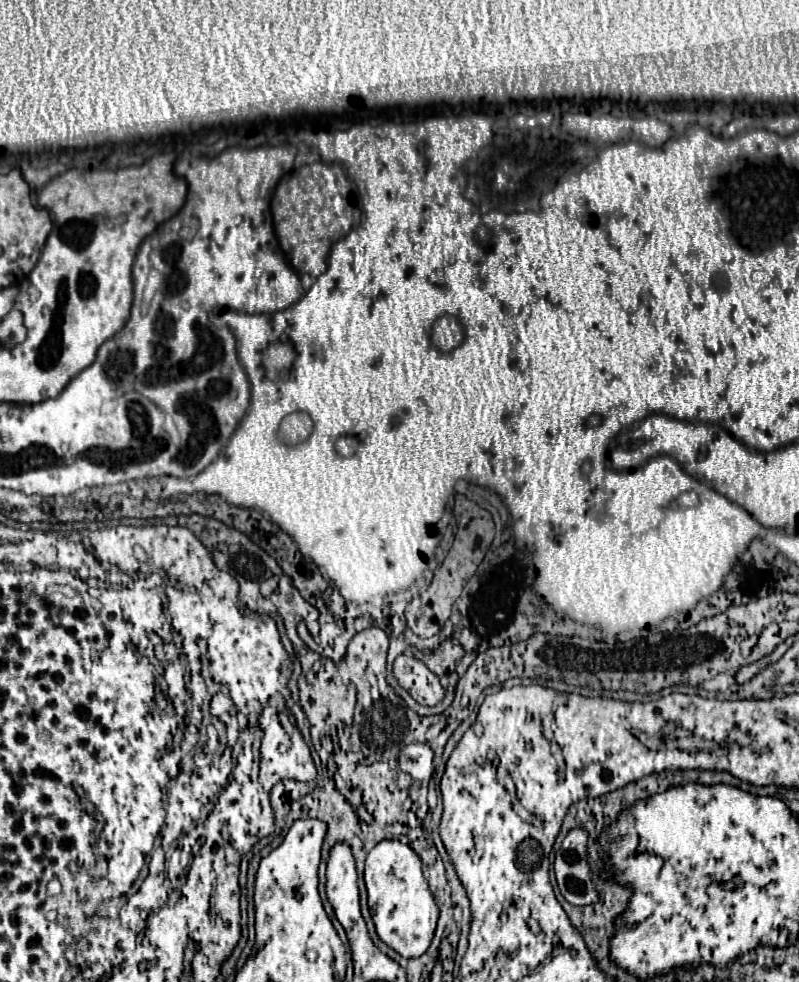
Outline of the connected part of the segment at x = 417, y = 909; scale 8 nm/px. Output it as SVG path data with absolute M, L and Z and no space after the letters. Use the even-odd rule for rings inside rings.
M382 840L366 856L364 878L368 888L368 906L380 940L394 948L402 958L422 956L432 944L440 912L422 874L418 854L400 840Z

